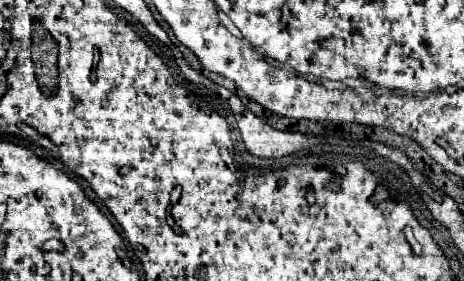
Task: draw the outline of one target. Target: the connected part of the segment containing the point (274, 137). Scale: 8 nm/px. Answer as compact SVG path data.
M236 97L236 123L246 145L246 151L260 159L278 159L310 147L310 137L272 129L266 121L256 117Z

